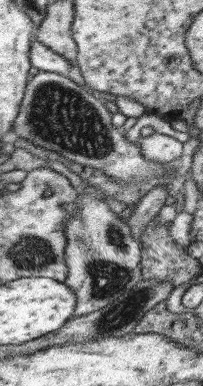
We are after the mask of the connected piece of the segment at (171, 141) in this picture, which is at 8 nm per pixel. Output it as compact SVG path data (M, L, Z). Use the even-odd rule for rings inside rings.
M152 132L150 136L138 136L140 154L145 160L166 163L178 158L182 154L182 143L175 138Z

